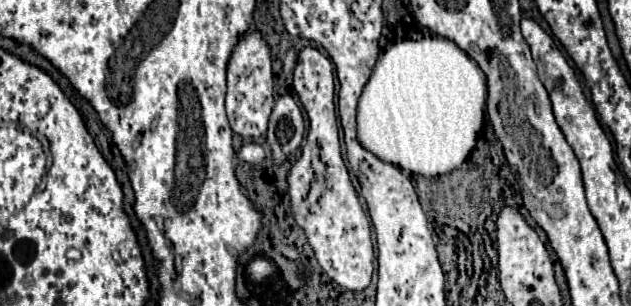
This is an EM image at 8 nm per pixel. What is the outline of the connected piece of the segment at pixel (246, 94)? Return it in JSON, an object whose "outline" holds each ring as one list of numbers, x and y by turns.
{"outline":[[256,29,241,36,227,65,227,118,233,133,241,137,261,137,273,109,273,71,271,51]]}

